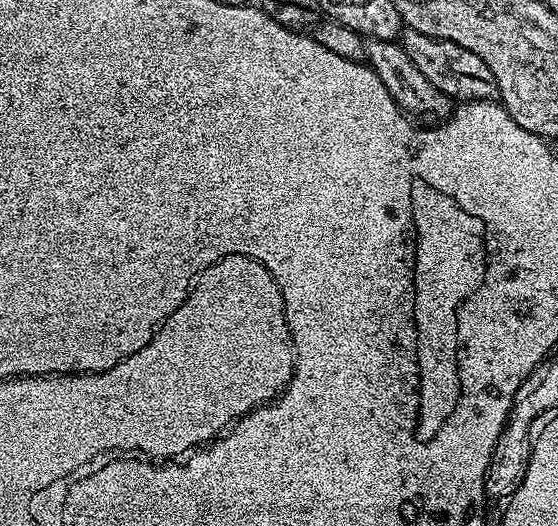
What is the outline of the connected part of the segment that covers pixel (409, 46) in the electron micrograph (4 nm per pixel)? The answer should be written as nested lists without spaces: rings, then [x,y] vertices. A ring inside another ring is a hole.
[[[404,27],[400,33],[399,43],[412,59],[417,70],[420,70],[421,74],[429,79],[430,84],[436,86],[442,93],[461,102],[492,100],[498,95],[492,71],[473,51],[447,39],[437,39],[436,36],[418,33],[417,30],[408,27]]]

